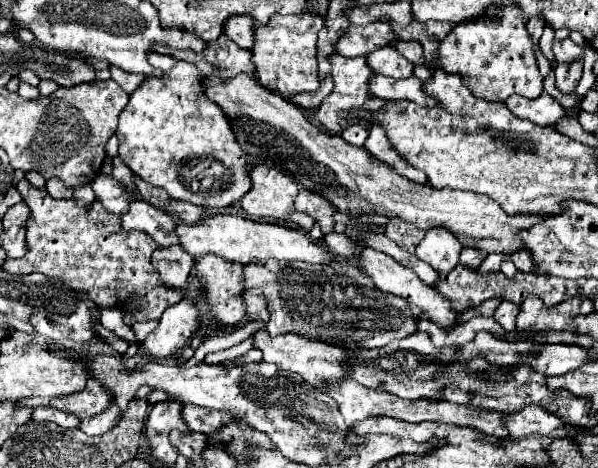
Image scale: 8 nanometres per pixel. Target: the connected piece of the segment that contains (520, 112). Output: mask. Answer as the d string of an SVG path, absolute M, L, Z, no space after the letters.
M545 90L537 98L523 98L519 94L513 94L503 104L511 110L513 116L531 120L533 124L539 124L539 126L551 126L565 116L565 110L561 108L561 104Z

